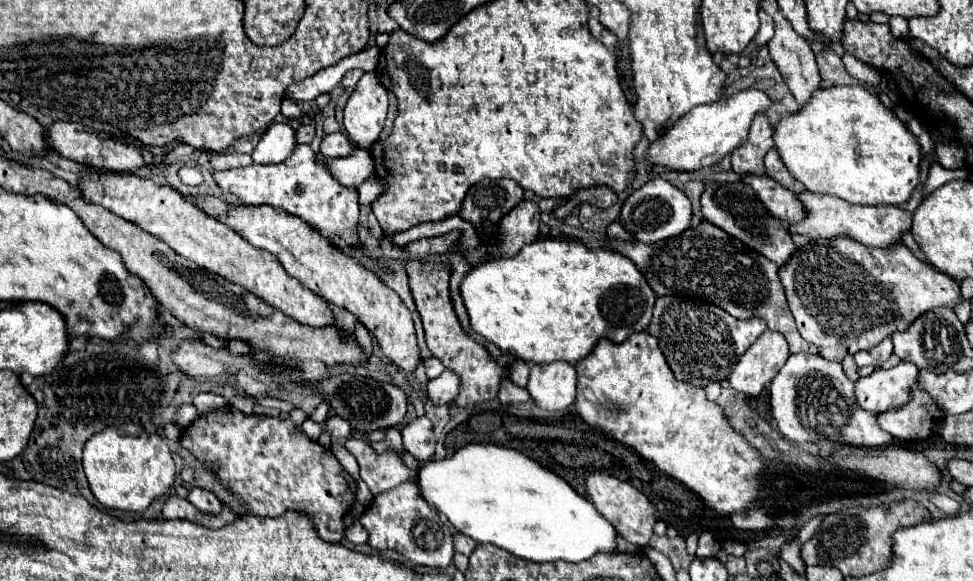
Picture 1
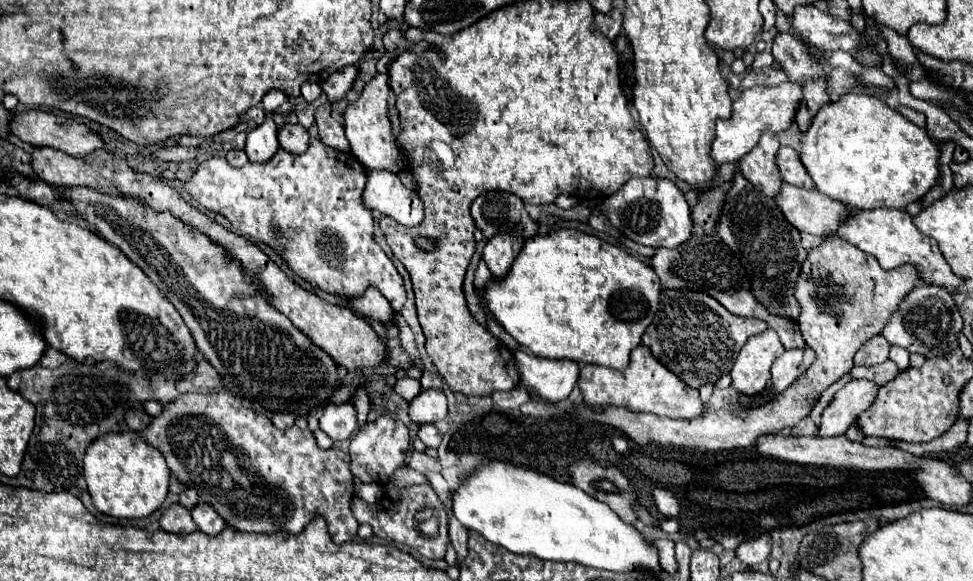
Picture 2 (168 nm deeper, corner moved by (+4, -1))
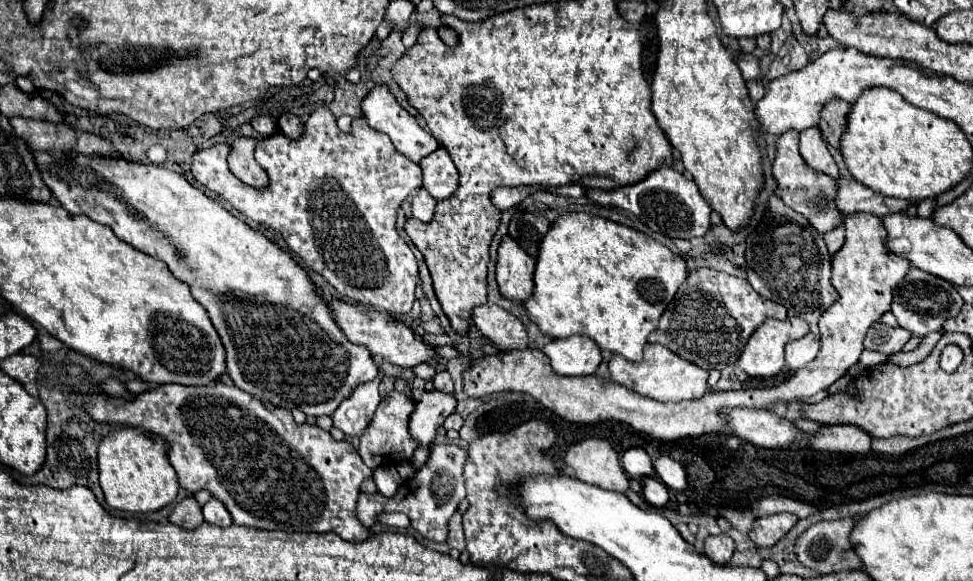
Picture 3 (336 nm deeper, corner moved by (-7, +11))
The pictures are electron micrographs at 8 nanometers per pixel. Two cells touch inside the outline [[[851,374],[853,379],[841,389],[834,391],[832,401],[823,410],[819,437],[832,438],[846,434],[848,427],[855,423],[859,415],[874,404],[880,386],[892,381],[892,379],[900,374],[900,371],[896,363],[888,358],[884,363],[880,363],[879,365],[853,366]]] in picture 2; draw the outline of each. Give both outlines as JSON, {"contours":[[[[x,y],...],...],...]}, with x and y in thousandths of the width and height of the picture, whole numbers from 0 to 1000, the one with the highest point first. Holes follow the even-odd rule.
{"contours":[[[[913,616],[903,628],[877,630],[875,644],[877,652],[892,652],[905,664],[917,656],[917,652],[925,644],[925,639],[921,625]]],[[[876,652],[864,670],[857,673],[855,690],[848,701],[844,716],[842,752],[855,754],[869,747],[872,735],[879,728],[883,714],[898,695],[902,671],[904,671],[904,664],[896,654]]]]}

